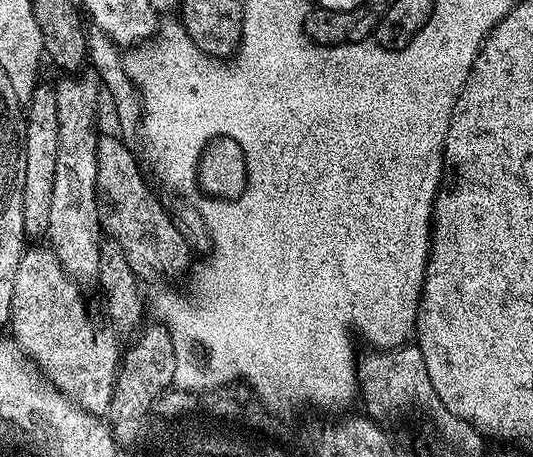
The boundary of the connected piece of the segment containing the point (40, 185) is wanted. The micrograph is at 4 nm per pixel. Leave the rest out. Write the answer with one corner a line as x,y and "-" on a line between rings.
39,87
27,106
25,116
26,178
21,185
23,195
23,227
26,238
33,239
46,232
51,219
51,194
55,188
55,159
59,151
59,111
57,95
52,88

